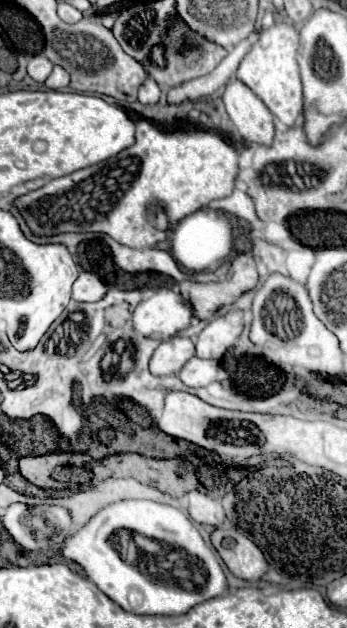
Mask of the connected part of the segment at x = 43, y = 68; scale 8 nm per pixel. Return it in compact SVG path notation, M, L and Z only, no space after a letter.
M36 54L36 56L28 62L28 76L30 76L32 80L36 80L36 82L44 82L44 80L50 76L52 66L54 66L54 64L52 64L46 56Z

